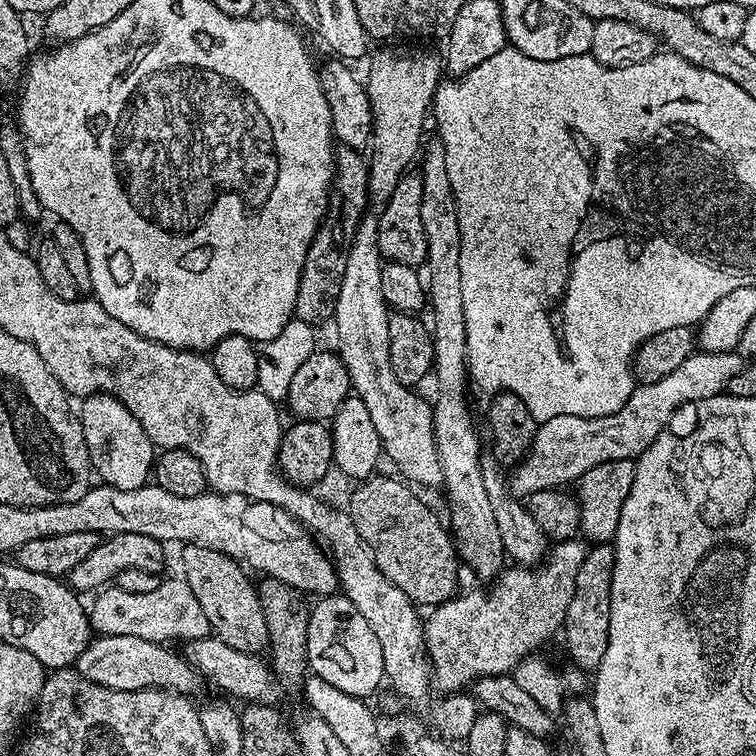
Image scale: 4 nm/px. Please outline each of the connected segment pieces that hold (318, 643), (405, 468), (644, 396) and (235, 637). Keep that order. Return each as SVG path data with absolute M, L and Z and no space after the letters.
M333 594L317 599L311 605L308 614L308 666L318 677L325 679L331 686L346 694L368 698L372 691L379 686L380 680L385 679L384 663L382 662L382 646L378 646L378 638L370 628L370 622L362 618L358 606L350 602L342 594Z
M369 210L359 219L360 225L356 232L354 228L350 236L346 274L342 274L342 290L338 290L334 317L335 347L348 371L352 392L362 398L366 410L370 410L370 418L378 429L383 455L392 459L393 466L397 468L395 471L413 485L439 485L442 477L434 438L433 405L429 401L427 404L422 397L415 396L417 393L413 389L402 386L402 382L394 378L394 370L390 370L390 309L382 298L382 257L377 240L378 215Z
M697 351L678 370L666 374L658 382L633 387L630 398L617 412L607 414L581 414L579 416L555 416L543 421L532 436L532 442L522 459L511 469L512 477L506 480L513 496L527 498L538 490L563 489L579 480L586 470L594 470L602 462L631 460L641 456L665 431L668 419L675 408L683 404L709 400L725 391L734 374L746 363L739 351Z
M185 544L179 549L180 560L184 563L182 578L194 590L198 606L208 619L208 627L216 639L234 646L234 650L260 654L268 647L266 618L262 614L260 593L253 577L225 552L210 550L198 544Z

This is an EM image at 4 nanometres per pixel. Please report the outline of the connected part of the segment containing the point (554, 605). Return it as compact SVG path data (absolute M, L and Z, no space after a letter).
M576 538L553 543L546 553L546 559L539 566L533 568L528 566L505 567L500 575L496 577L491 587L489 587L493 587L489 592L468 592L465 596L460 594L453 599L447 600L445 604L435 605L435 607L429 611L432 613L430 613L429 616L426 616L426 619L423 621L424 650L428 658L428 663L432 669L435 687L437 684L442 690L441 693L455 694L461 690L467 689L469 686L475 684L477 680L481 680L484 676L502 676L511 673L517 665L527 661L524 659L526 659L535 648L542 647L555 632L557 635L557 633L563 629L566 610L570 610L570 598L574 598L574 582L578 579L578 570L582 566L582 558L584 557L585 551L585 545Z

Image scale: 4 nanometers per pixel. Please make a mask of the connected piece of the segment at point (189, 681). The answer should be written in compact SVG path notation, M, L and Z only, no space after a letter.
M97 635L82 650L74 668L84 679L110 690L137 692L143 688L158 688L161 692L192 694L190 692L202 683L200 673L179 651L171 652L168 648L171 647L146 638Z

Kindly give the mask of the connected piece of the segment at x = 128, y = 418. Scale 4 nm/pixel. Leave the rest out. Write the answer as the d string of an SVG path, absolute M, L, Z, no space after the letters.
M86 396L79 404L78 415L86 438L91 471L95 475L97 472L103 483L118 490L138 490L149 483L154 472L154 445L146 430L142 430L138 418L134 418L134 414L130 414L113 396Z

